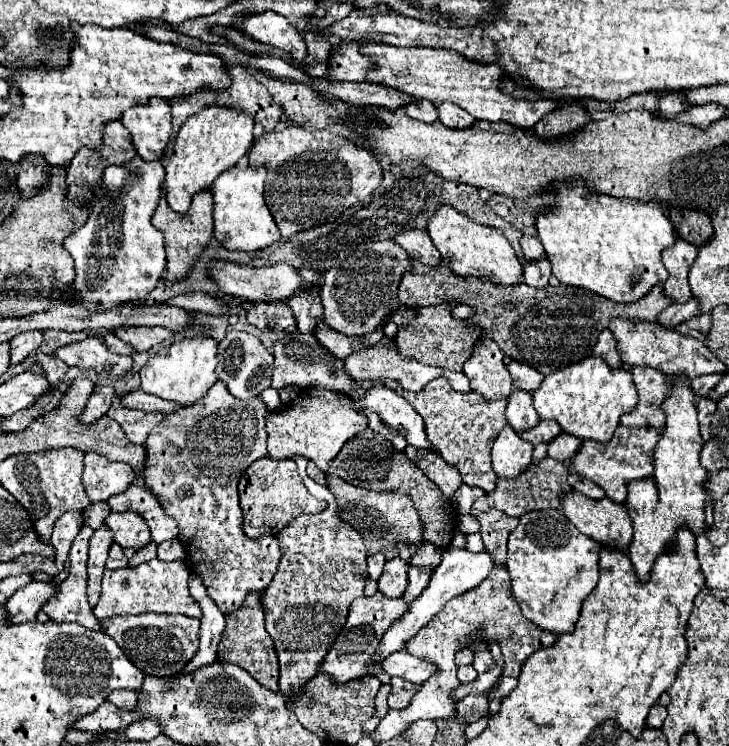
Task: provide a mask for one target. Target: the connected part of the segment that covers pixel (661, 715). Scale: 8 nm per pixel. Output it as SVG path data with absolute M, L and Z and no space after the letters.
M656 703L656 705L650 709L648 717L646 717L646 725L648 725L648 727L654 727L654 729L660 729L662 723L664 723L664 719L666 719L666 707L662 707L660 703Z

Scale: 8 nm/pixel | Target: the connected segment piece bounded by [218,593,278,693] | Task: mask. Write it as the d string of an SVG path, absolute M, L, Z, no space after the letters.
M260 593L248 595L242 607L226 617L226 631L218 647L218 661L234 663L246 669L260 685L278 693L278 657L274 651L272 637L268 637L264 629L264 609L260 605Z

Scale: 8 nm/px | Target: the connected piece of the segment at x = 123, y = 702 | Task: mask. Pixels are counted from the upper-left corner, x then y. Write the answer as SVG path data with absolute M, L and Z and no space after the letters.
M116 689L108 695L108 701L112 701L116 707L122 709L132 709L136 703L136 693L134 691L124 691L124 689Z

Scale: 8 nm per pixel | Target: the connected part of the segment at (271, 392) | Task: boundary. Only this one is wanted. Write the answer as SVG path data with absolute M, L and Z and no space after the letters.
M268 387L268 389L264 389L264 391L260 393L260 399L264 401L264 405L266 405L270 411L280 407L280 395L278 395L278 391L276 391L274 387Z

